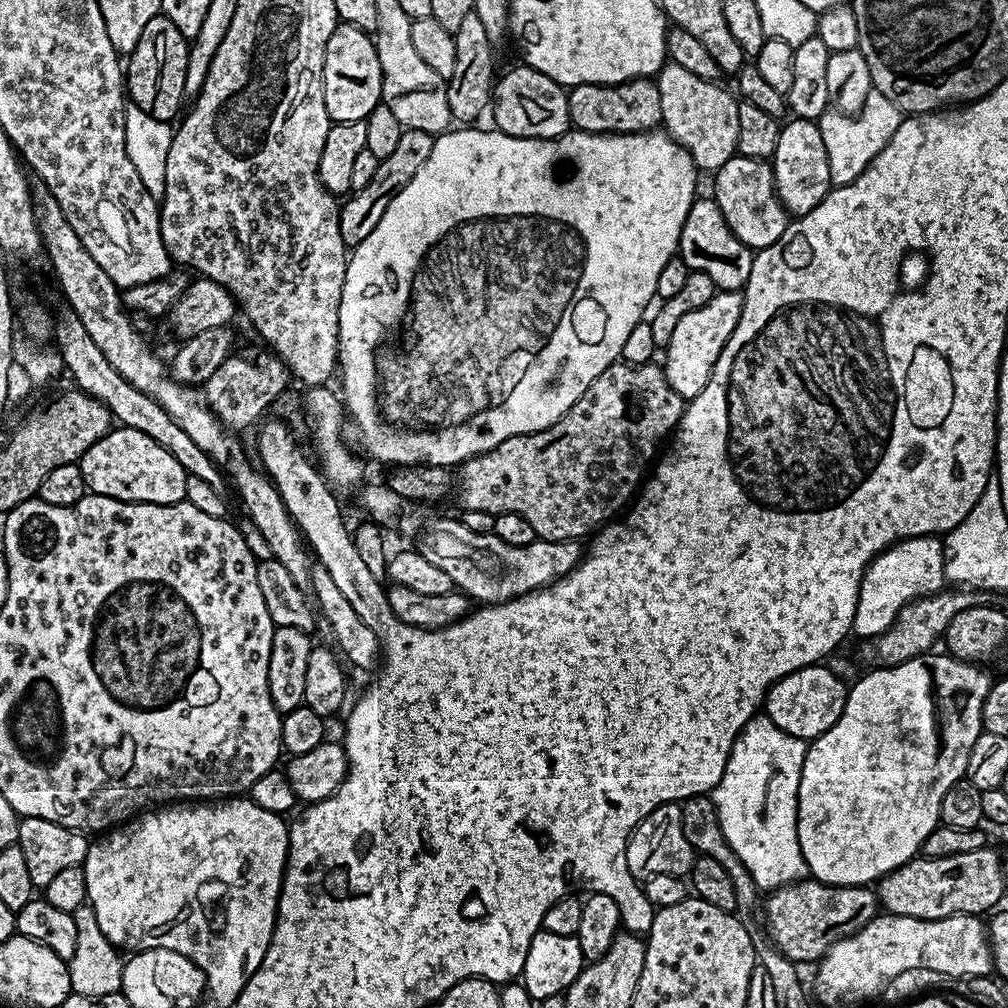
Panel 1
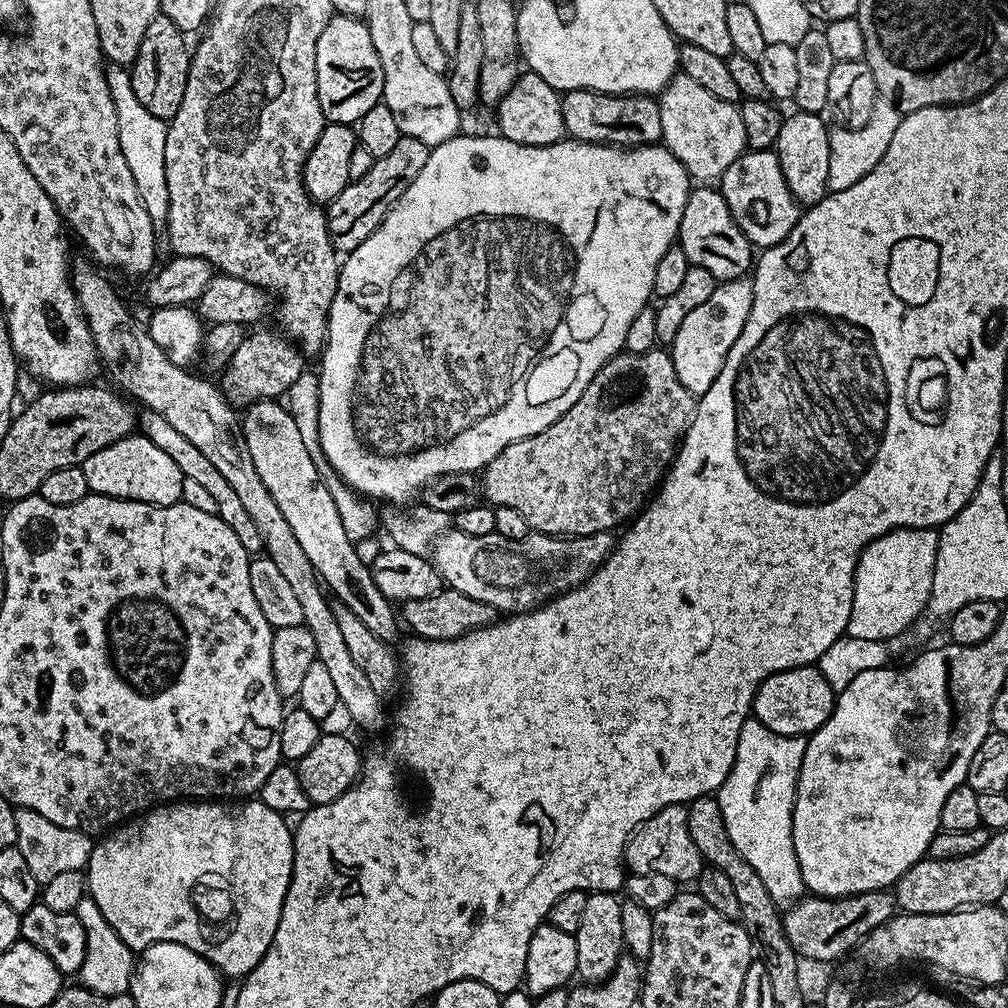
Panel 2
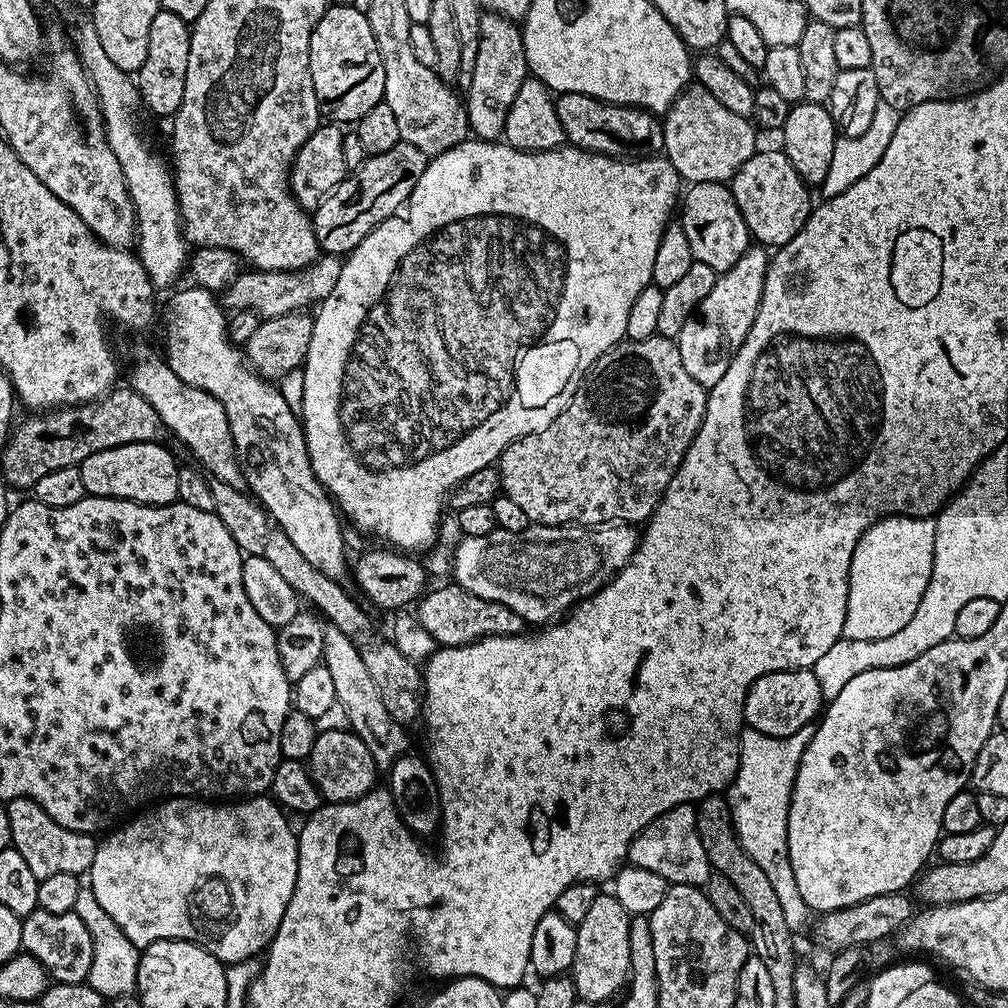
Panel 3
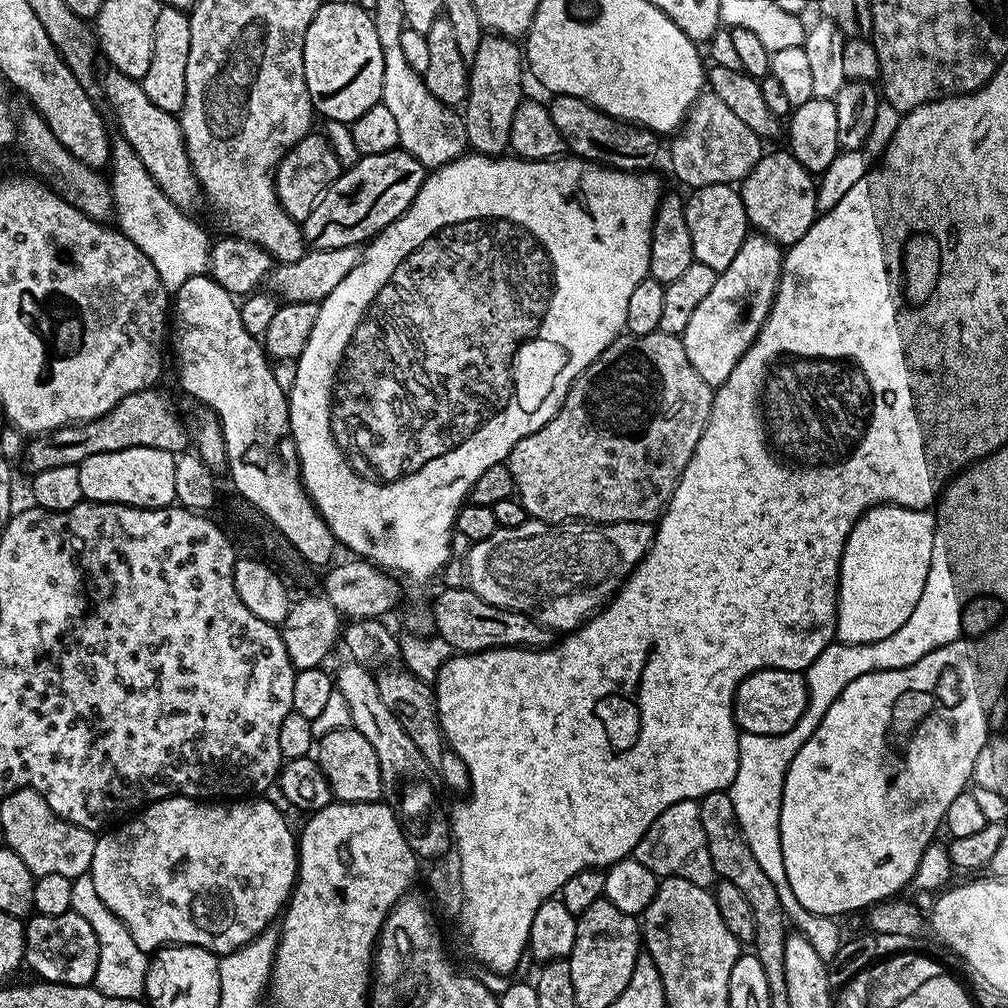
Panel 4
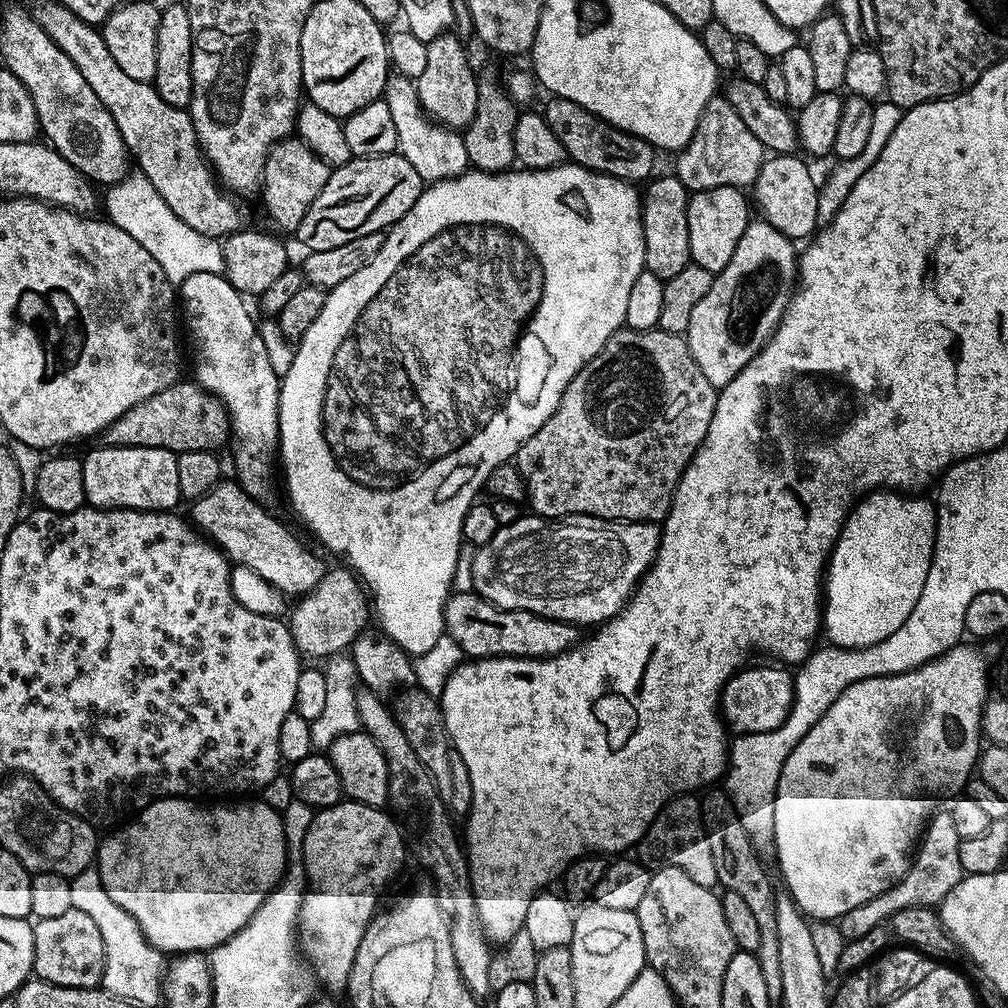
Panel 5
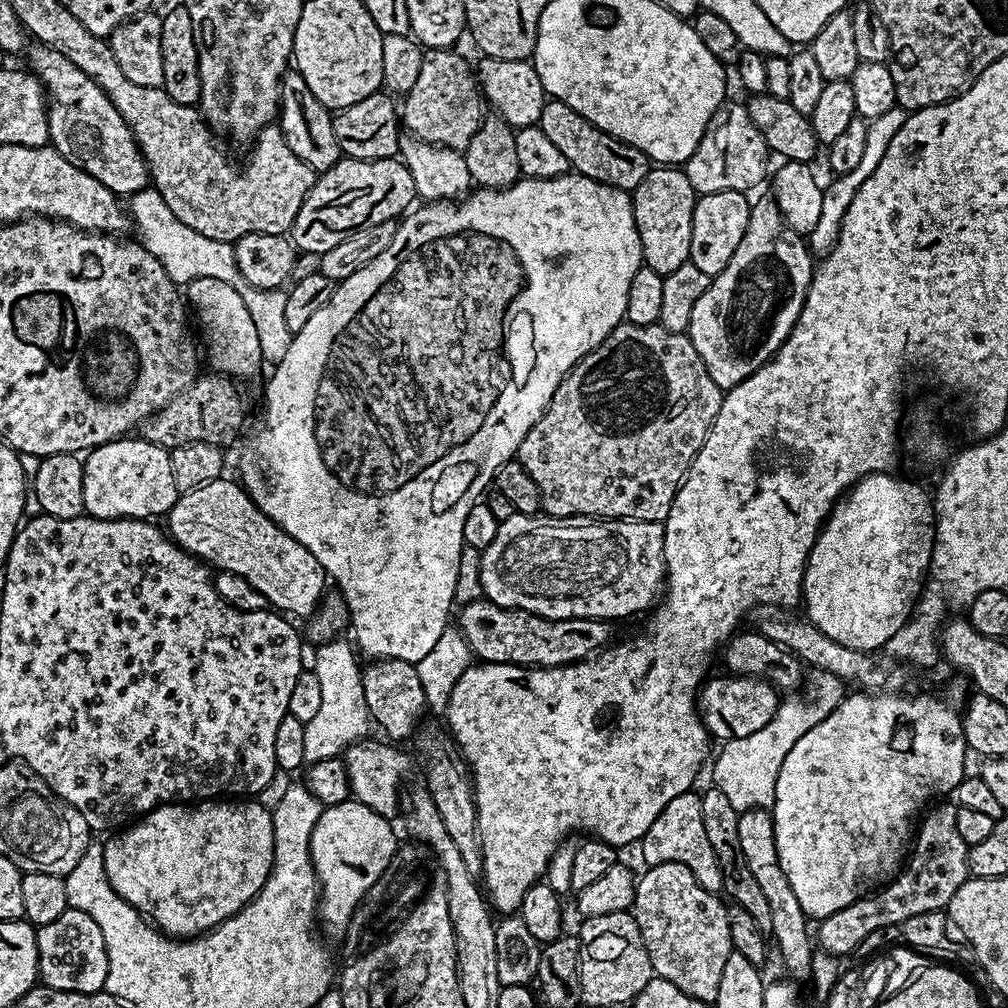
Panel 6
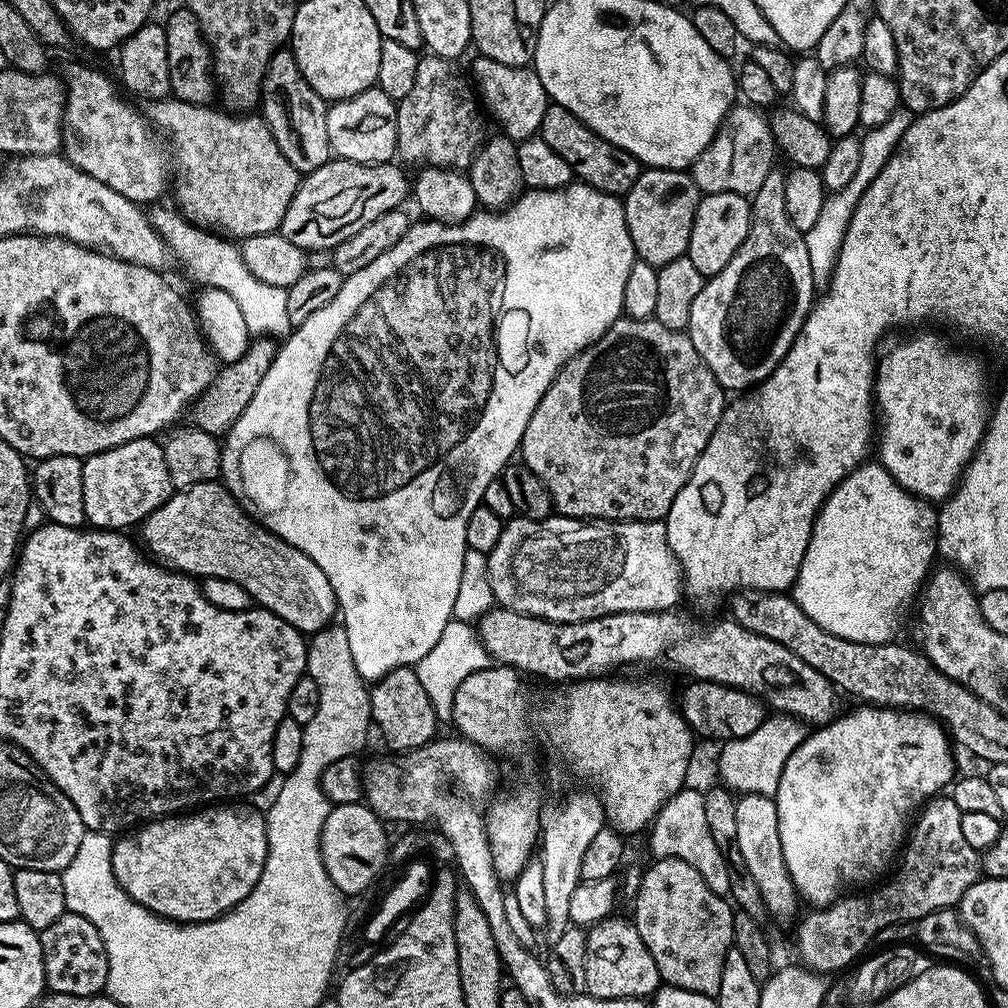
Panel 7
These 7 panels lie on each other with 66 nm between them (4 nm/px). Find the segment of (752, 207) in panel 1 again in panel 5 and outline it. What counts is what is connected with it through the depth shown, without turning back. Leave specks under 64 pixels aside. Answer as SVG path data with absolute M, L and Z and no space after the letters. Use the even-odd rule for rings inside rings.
M772 154L765 159L758 170L758 178L751 185L750 192L754 197L754 204L760 207L759 215L774 230L786 234L793 242L807 241L817 231L818 198L820 188L818 180L812 177L812 172L799 160L796 154Z

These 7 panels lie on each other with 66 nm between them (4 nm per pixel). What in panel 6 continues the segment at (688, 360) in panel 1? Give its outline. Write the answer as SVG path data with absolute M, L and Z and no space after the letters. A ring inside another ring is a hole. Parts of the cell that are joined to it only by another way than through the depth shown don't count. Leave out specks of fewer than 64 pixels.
M768 194L753 199L746 234L726 270L711 277L706 294L698 298L686 333L722 390L750 378L784 345L800 320L813 271L814 256L805 237L784 221L775 199Z

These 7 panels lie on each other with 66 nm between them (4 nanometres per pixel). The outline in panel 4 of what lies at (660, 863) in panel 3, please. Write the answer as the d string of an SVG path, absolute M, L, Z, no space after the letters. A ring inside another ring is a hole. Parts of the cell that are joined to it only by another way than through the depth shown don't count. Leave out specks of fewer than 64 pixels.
M683 800L674 802L642 834L638 842L634 858L646 866L657 878L677 876L686 878L686 882L694 882L694 886L711 889L718 877L714 866L710 862L710 850L706 846L706 830L702 830L702 814L697 801Z

